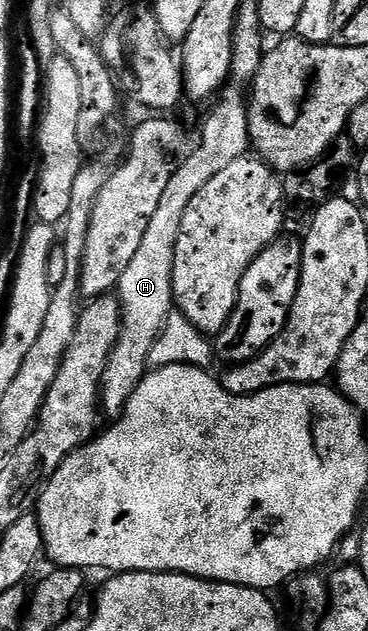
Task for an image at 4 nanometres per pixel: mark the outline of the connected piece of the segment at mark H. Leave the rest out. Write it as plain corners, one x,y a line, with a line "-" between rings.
231,87
222,89
215,113
203,124
203,137
197,140
190,155
175,172
175,177
171,179
169,186
165,188
161,203
157,206
153,218
149,220
145,238
141,238
141,247
137,249
133,262
129,262
125,274
121,274
119,279
117,299
123,310
123,329
119,332
114,350
107,357
107,369
103,375
101,389
102,411
108,412
111,418
118,417
122,413
133,390
137,390
137,386
147,375
151,351
173,310
175,303
171,281
173,258
177,246
177,234
181,230
181,218
185,218
185,210
189,210
189,202
193,202
198,192
212,178
217,178
221,170
226,170
236,158
248,155
251,148
247,117
249,100
241,89

